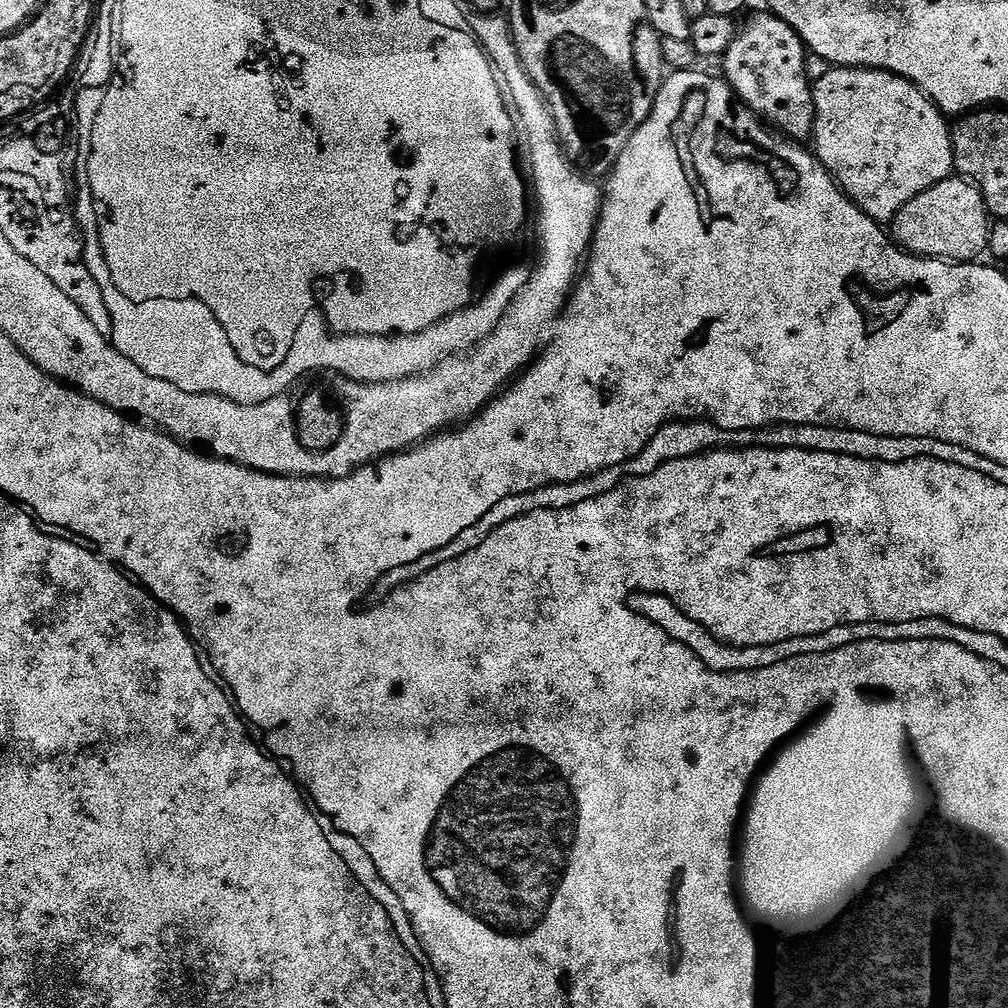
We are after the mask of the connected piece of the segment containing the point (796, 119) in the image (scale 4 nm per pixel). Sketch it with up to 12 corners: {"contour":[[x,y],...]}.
{"contour":[[761,10],[725,50],[723,79],[793,142],[816,117],[809,53]]}

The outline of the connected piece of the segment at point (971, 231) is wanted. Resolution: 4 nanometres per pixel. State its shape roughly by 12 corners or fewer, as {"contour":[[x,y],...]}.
{"contour":[[949,178],[906,202],[890,236],[914,256],[985,255],[982,194]]}

